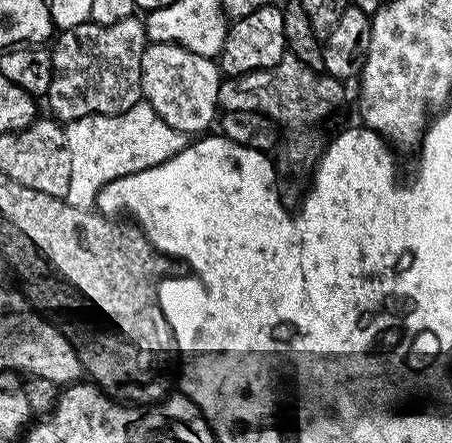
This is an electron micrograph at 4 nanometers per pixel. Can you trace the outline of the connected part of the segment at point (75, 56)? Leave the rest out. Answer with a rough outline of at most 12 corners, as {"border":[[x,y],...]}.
{"border":[[90,20],[51,46],[68,124],[142,101],[145,23]]}

